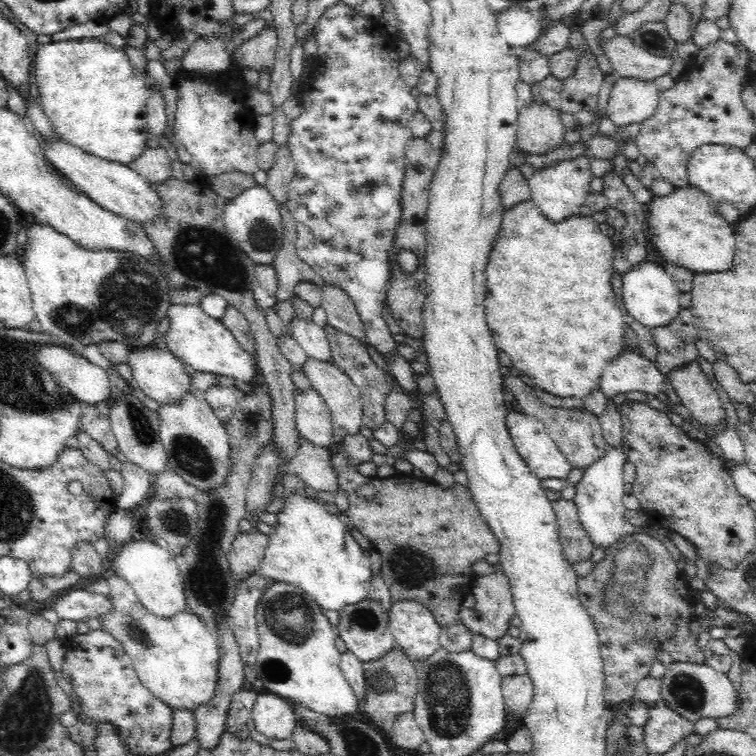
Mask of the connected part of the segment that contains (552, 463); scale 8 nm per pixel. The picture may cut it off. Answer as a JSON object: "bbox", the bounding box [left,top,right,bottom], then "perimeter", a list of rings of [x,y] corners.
{"bbox":[507,411,573,480],"perimeter":[[[510,411],[507,416],[511,438],[526,466],[541,480],[566,480],[573,466],[546,434],[533,414]]]}

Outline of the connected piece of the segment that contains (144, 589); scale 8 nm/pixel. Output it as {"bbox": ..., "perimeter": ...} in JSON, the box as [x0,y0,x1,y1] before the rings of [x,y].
{"bbox":[111,541,187,619],"perimeter":[[[152,541],[123,544],[111,567],[129,583],[141,608],[160,619],[171,619],[187,610],[186,588],[178,568],[177,559]]]}

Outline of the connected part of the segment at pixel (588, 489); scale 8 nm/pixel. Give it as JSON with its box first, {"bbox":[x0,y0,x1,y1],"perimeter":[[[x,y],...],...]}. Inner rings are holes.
{"bbox":[572,449,638,554],"perimeter":[[[621,449],[607,451],[603,458],[584,469],[581,480],[575,484],[572,501],[578,511],[578,522],[582,525],[584,533],[588,535],[590,544],[596,548],[602,548],[605,554],[624,534],[632,534],[632,530],[638,528],[628,523],[624,517],[624,512],[626,512],[623,501],[625,482],[622,479],[622,471],[624,464],[627,463],[626,460]]]}

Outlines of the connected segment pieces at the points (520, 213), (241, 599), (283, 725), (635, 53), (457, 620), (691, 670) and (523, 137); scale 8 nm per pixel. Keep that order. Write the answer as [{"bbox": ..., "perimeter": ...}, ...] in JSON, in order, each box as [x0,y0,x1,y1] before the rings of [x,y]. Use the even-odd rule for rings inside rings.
[{"bbox":[485,156,627,400],"perimeter":[[[588,156],[557,162],[544,170],[535,172],[528,180],[531,190],[531,200],[523,202],[518,206],[513,206],[509,211],[503,213],[498,238],[492,244],[492,250],[488,254],[488,262],[485,266],[485,284],[488,288],[488,296],[485,298],[485,320],[487,328],[490,330],[493,342],[499,351],[503,351],[513,362],[513,366],[522,371],[532,379],[534,387],[538,386],[542,390],[562,399],[582,400],[586,398],[592,390],[601,390],[604,370],[612,366],[615,358],[623,354],[622,338],[627,328],[627,319],[622,316],[622,310],[616,306],[616,296],[612,292],[612,274],[614,262],[613,238],[608,233],[603,233],[598,227],[598,223],[591,216],[581,217],[578,208],[582,206],[586,197],[591,193],[590,180],[593,175],[590,172]]]},{"bbox":[231,571,280,665],"perimeter":[[[257,571],[238,584],[239,589],[231,610],[232,631],[238,641],[243,661],[248,665],[254,664],[259,653],[260,641],[256,618],[258,605],[263,599],[262,596],[276,584],[280,584],[277,578]]]},{"bbox":[251,690,298,740],"perimeter":[[[262,690],[258,692],[251,715],[255,729],[270,740],[292,738],[298,724],[297,716],[287,699]]]},{"bbox":[601,36,672,80],"perimeter":[[[617,36],[601,46],[609,58],[613,71],[620,78],[654,80],[670,72],[672,57],[656,56],[639,46],[630,38]]]},{"bbox":[330,448,498,629],"perimeter":[[[334,448],[331,454],[330,464],[336,473],[339,489],[348,497],[348,508],[344,514],[381,554],[381,575],[390,588],[393,602],[414,601],[424,606],[434,615],[442,629],[452,624],[463,624],[460,604],[466,596],[473,593],[477,577],[474,572],[475,566],[487,554],[498,552],[498,541],[480,517],[474,501],[470,498],[468,487],[456,484],[450,490],[444,490],[432,481],[423,480],[412,473],[396,472],[390,477],[364,477],[346,453]],[[366,484],[372,484],[376,488],[376,494],[372,498],[364,498],[358,492],[360,486]]]},{"bbox":[661,662,738,724],"perimeter":[[[673,662],[661,678],[663,704],[692,724],[700,718],[726,718],[738,710],[738,692],[727,674],[720,673],[705,662]]]},{"bbox":[516,103,566,155],"perimeter":[[[531,103],[519,112],[516,145],[528,154],[543,155],[564,140],[566,130],[556,105]]]}]

